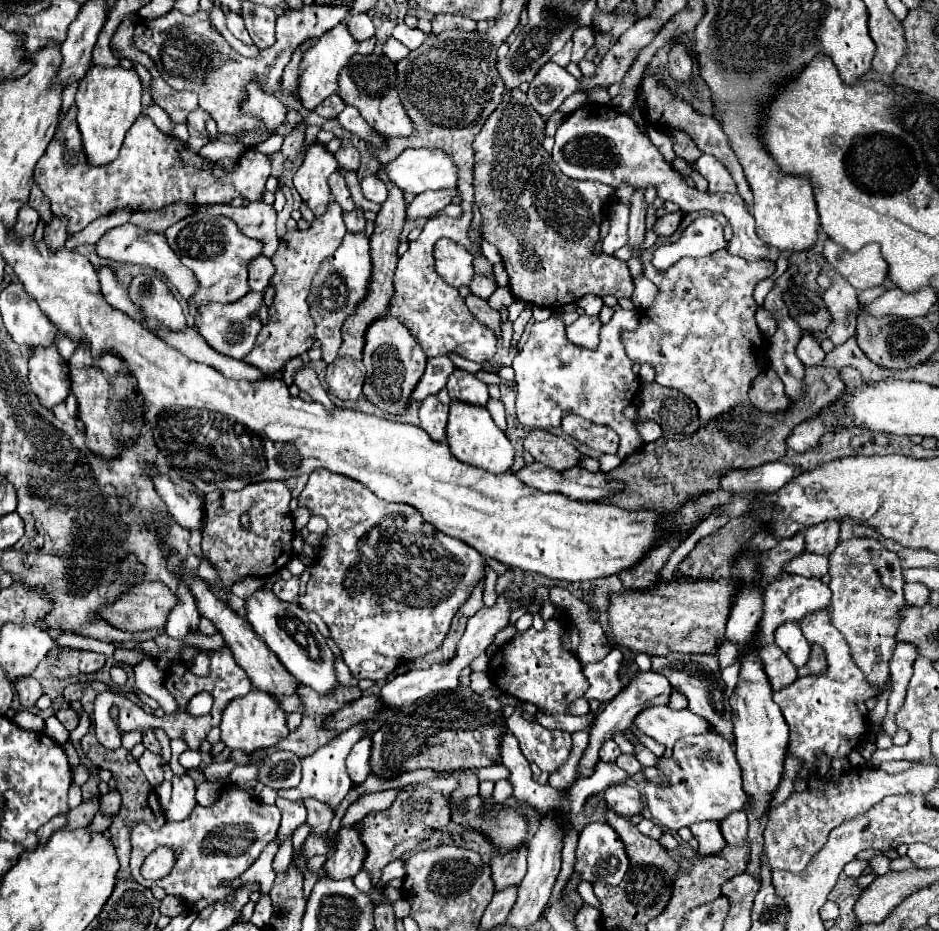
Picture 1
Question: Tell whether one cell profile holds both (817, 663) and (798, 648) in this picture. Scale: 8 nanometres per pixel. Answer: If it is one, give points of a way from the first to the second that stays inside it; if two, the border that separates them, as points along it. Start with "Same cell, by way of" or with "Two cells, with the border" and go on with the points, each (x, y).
Two cells, with the border (797, 669), (800, 669), (802, 666), (805, 666), (808, 663), (808, 658), (811, 654), (811, 645)

